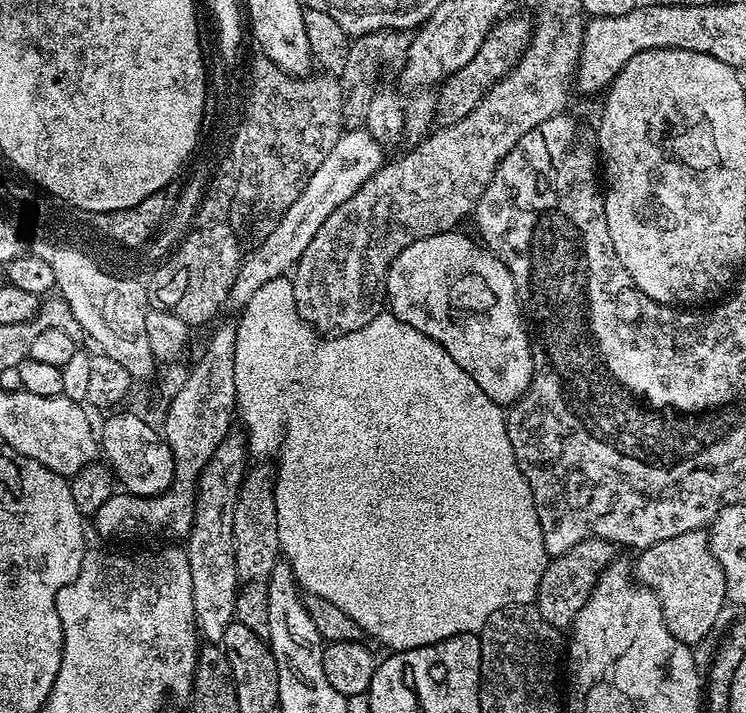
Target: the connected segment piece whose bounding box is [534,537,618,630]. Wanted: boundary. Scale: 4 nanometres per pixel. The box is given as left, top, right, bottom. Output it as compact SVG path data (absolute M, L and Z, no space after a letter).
M592 537L576 543L560 556L553 557L543 572L542 582L534 601L542 618L554 627L564 630L576 620L579 610L589 600L600 575L617 557L617 547L604 537Z

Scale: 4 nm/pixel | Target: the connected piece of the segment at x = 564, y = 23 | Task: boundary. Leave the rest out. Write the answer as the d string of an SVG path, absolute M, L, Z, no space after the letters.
M534 4L534 14L536 16L534 15L532 37L522 54L522 58L484 95L482 102L478 102L478 106L469 116L462 118L462 122L458 122L454 126L437 127L435 129L436 132L430 133L421 144L414 145L405 156L400 156L397 160L389 159L350 199L342 202L342 206L338 206L334 210L334 214L330 214L330 218L326 218L326 222L322 222L322 227L318 229L318 234L314 234L314 238L310 241L310 246L306 246L306 254L302 254L302 258L294 269L294 275L291 277L292 285L294 286L294 302L298 306L301 318L306 323L311 324L313 328L321 333L339 334L341 332L358 330L362 326L369 324L376 316L381 315L386 308L388 271L394 262L394 258L398 258L398 254L402 254L402 250L406 250L406 246L418 242L422 238L433 236L436 232L453 231L459 225L456 223L467 212L469 215L475 209L476 201L479 200L480 195L486 190L488 183L494 178L496 167L502 162L502 158L506 158L506 154L510 154L510 150L514 150L514 146L518 146L518 142L522 142L522 138L526 138L526 134L530 134L530 130L534 130L540 124L548 121L552 116L561 115L565 111L564 103L568 100L568 83L573 83L574 73L577 71L577 64L580 58L580 47L583 44L586 23L584 6L583 4L575 4L575 6Z

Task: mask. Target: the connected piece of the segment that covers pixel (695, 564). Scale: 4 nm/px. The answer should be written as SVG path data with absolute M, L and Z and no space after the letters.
M690 530L686 534L674 534L674 538L666 538L662 542L654 542L649 548L643 549L640 556L634 560L634 575L645 588L651 588L656 593L662 606L662 614L670 634L684 644L697 646L712 632L712 627L720 620L720 611L728 600L728 587L724 568L718 558L712 553L708 544L709 533L704 530Z

